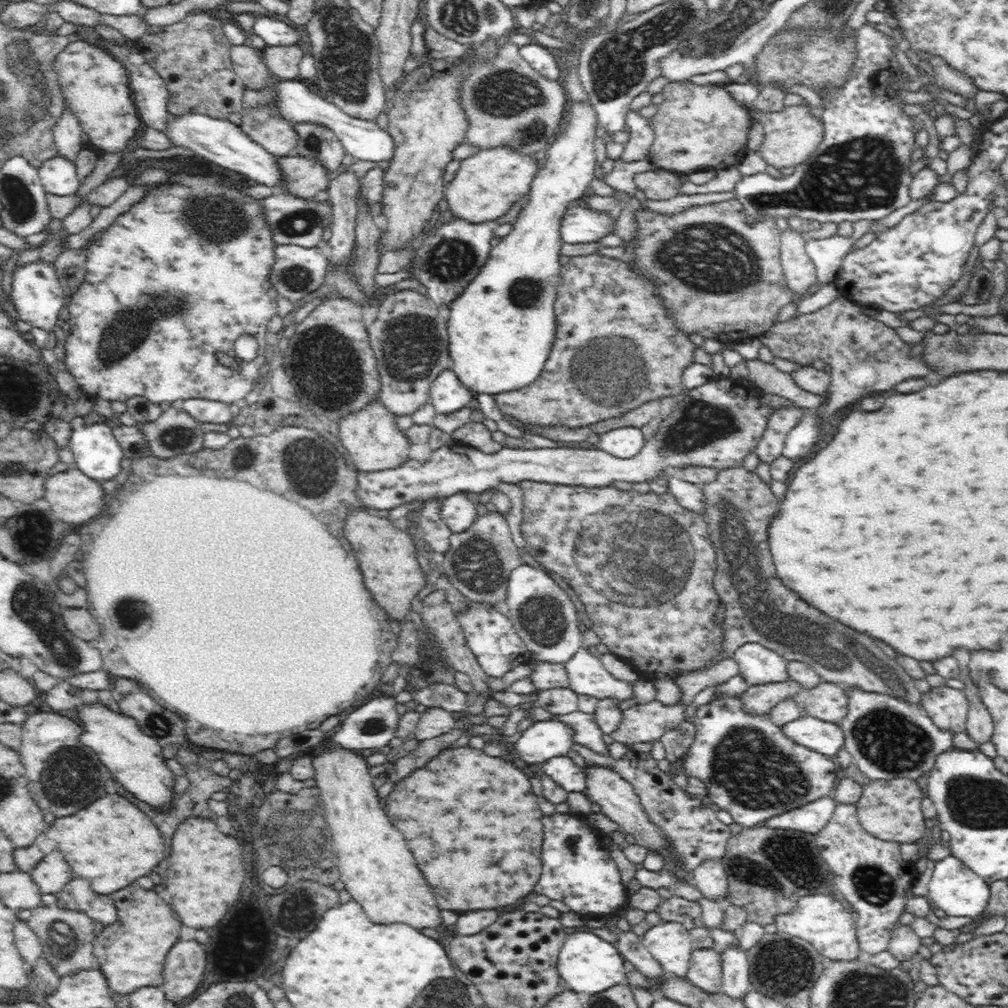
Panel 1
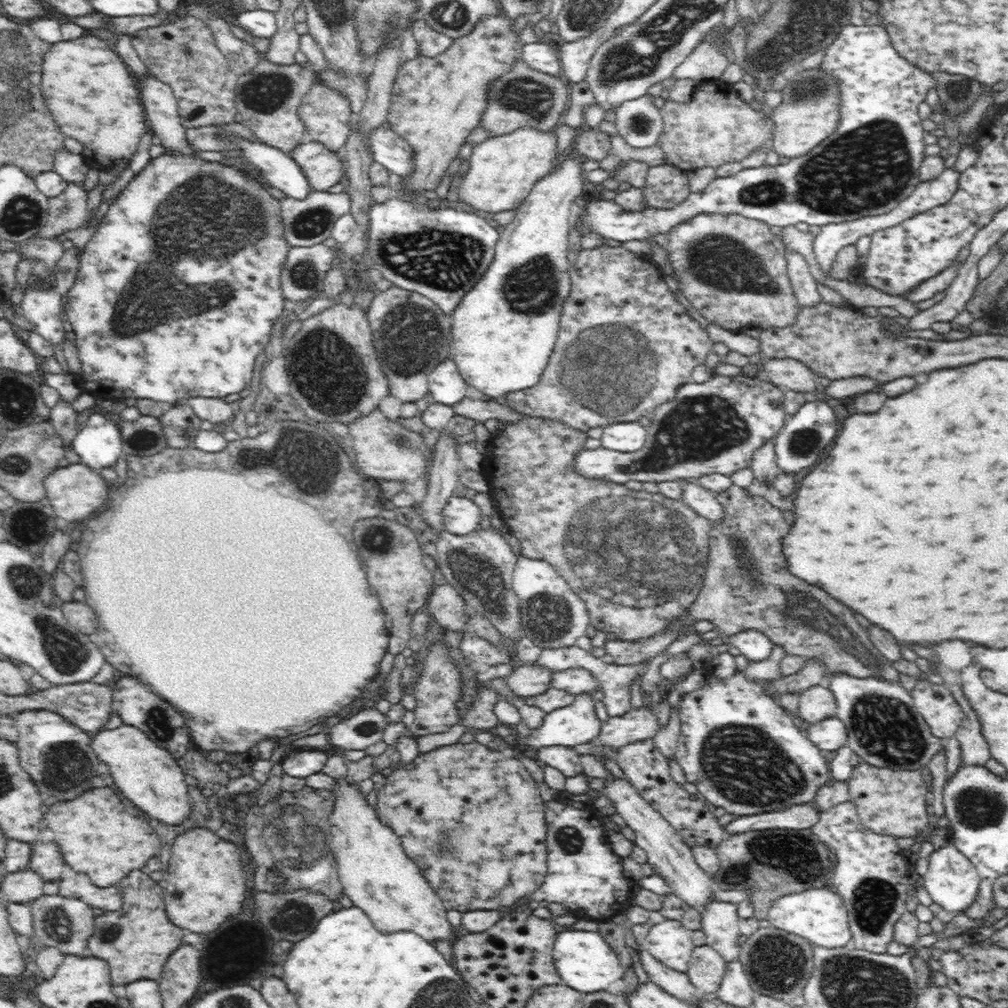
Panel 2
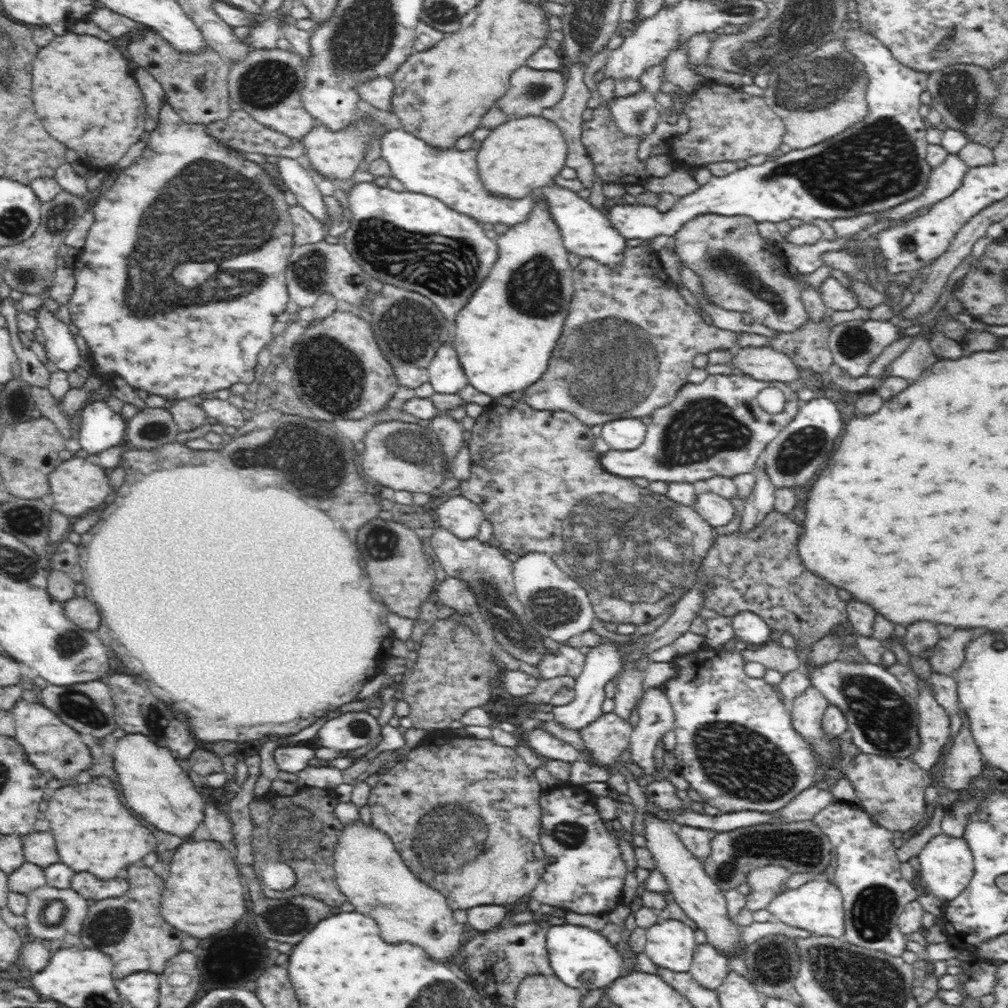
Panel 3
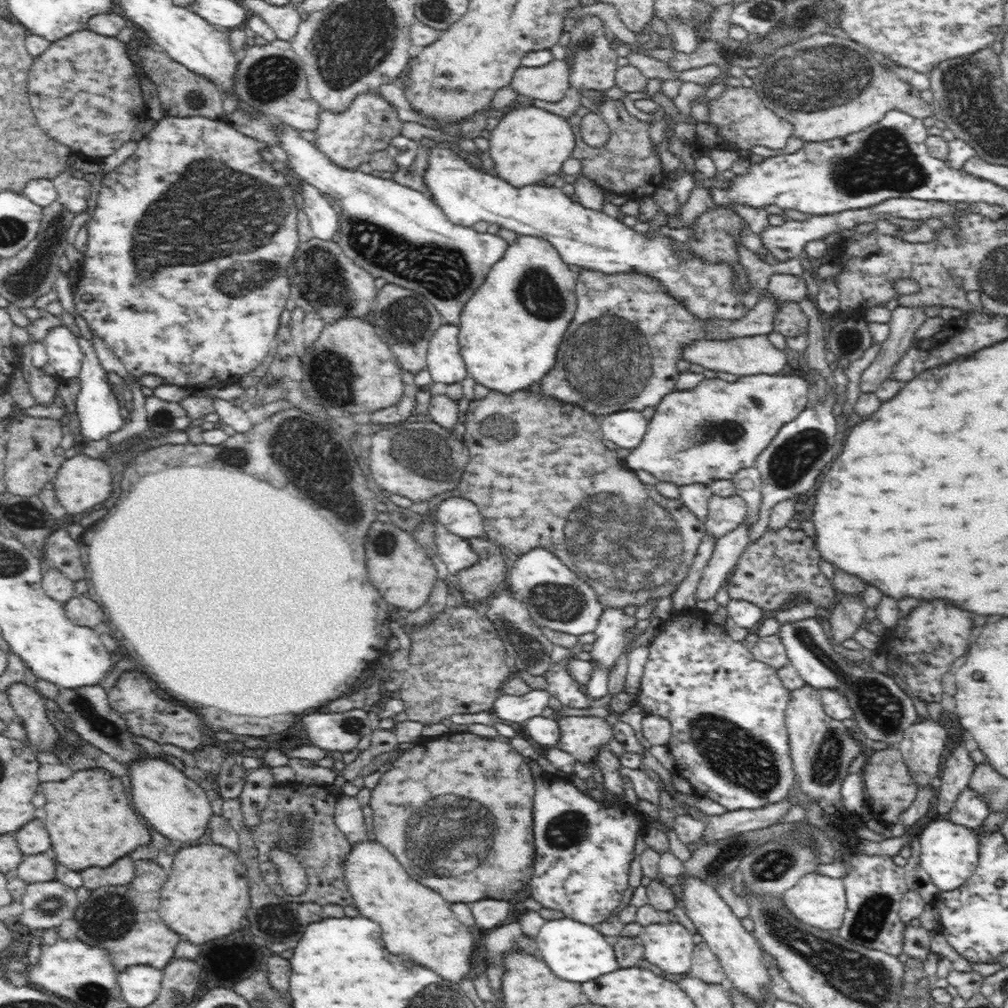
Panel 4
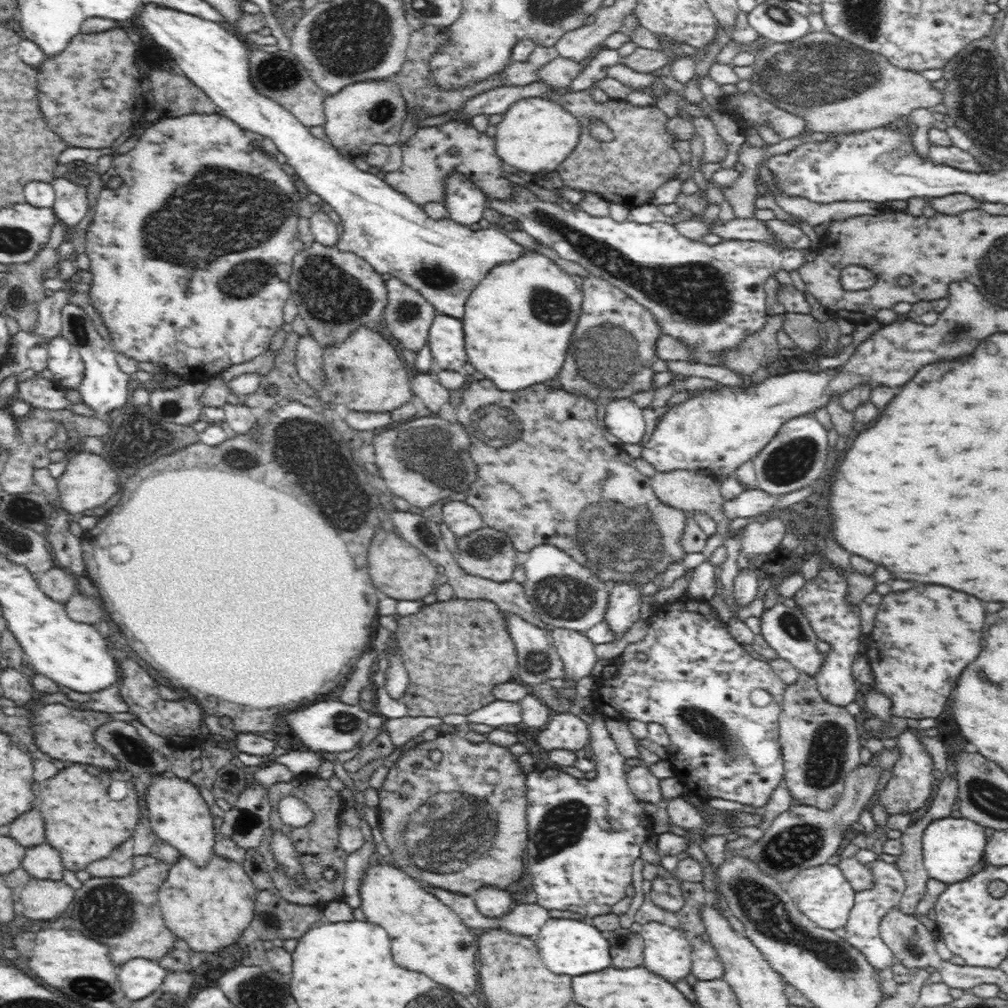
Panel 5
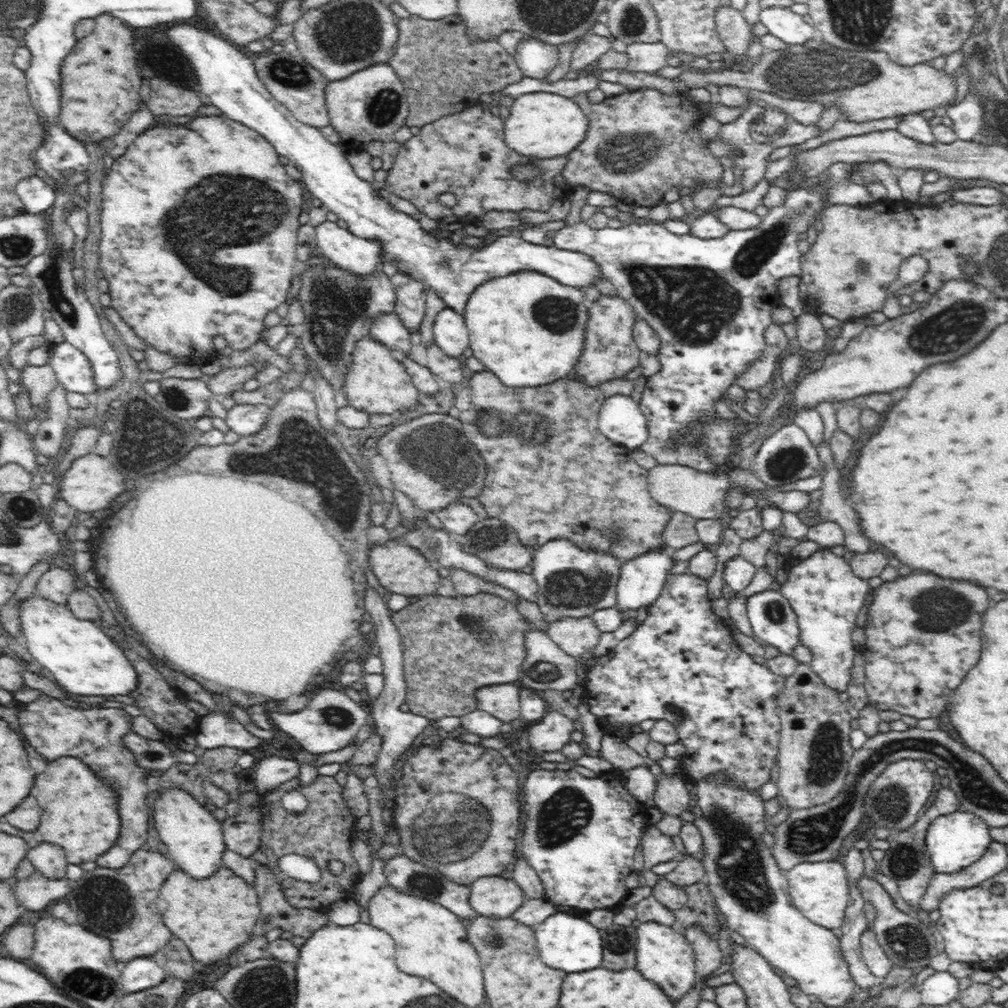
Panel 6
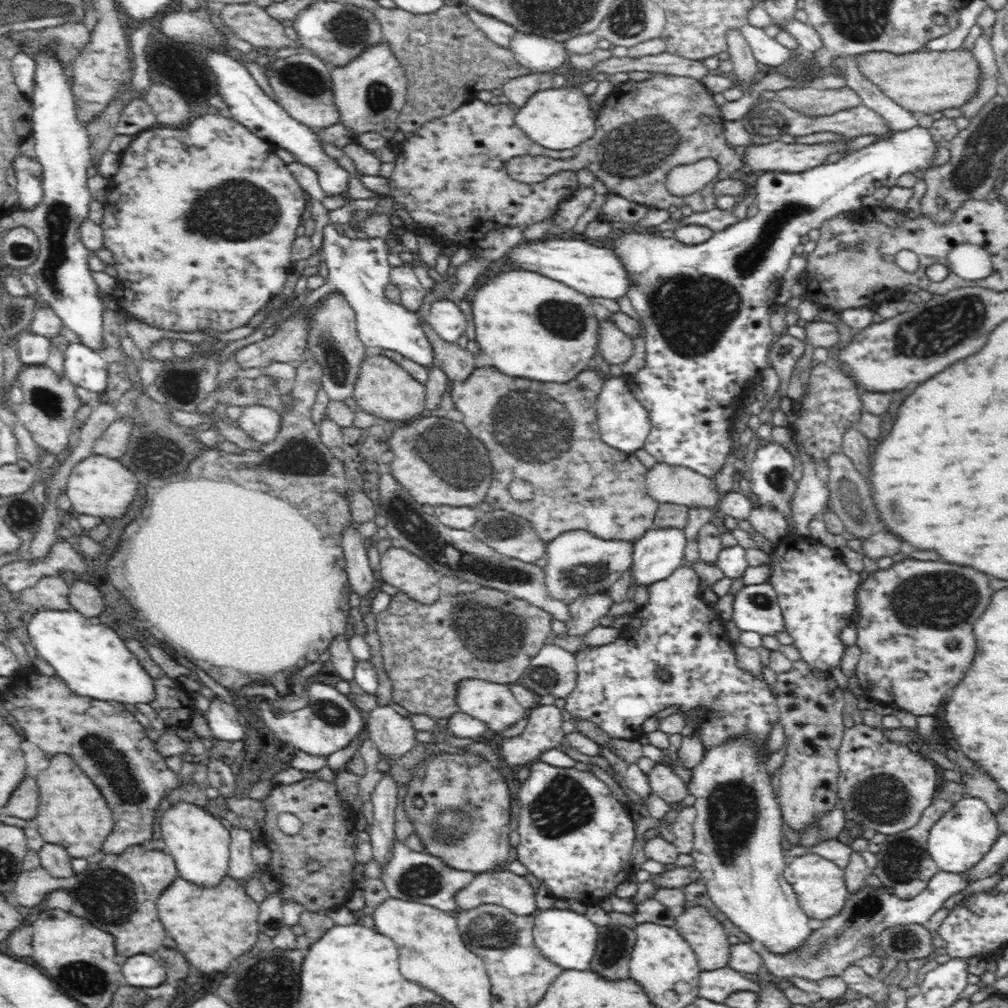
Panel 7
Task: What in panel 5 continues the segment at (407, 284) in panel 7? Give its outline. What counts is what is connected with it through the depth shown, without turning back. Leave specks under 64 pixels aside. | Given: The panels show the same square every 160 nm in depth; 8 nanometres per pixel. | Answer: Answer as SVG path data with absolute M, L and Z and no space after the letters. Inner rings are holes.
M392 277L385 280L387 305L383 310L386 328L408 350L418 352L429 338L429 328L437 312L418 291Z

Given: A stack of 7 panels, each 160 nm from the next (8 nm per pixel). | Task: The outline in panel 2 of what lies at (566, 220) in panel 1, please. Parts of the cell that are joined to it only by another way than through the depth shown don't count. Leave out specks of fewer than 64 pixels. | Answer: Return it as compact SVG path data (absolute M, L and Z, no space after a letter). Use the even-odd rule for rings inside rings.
M849 23L842 28L836 40L824 49L823 63L820 66L830 72L830 84L834 84L834 90L838 88L840 122L836 130L810 152L788 160L787 164L764 164L760 168L743 169L735 176L716 177L701 192L690 192L674 208L646 206L640 211L632 212L614 201L592 201L581 213L581 230L586 230L586 226L589 226L604 238L623 243L628 240L647 240L657 234L665 235L674 225L682 224L698 213L734 213L770 226L785 227L806 222L809 226L815 224L821 227L890 212L921 183L918 172L927 144L924 143L925 128L918 115L918 106L936 84L933 74L915 67L898 55L890 40L882 26L855 26Z

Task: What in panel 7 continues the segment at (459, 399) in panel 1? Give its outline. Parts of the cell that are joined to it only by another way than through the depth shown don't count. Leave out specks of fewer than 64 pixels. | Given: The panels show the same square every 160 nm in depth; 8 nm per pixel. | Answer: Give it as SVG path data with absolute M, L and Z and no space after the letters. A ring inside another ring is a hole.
M439 299L430 305L427 320L446 344L458 340L466 330L466 314L458 303L450 299Z

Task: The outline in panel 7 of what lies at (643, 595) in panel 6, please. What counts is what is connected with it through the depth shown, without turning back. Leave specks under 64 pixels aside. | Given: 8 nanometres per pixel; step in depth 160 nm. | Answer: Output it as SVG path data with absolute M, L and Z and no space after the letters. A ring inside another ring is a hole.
M654 526L650 528L639 540L633 543L633 565L631 590L635 586L650 586L662 578L670 576L678 567L684 565L684 549L687 538L684 528L675 526Z

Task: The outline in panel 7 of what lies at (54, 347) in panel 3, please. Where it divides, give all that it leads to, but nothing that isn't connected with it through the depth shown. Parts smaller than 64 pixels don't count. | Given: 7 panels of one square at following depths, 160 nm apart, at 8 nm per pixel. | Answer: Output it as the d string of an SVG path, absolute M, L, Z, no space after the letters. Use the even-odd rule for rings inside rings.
M69 343L65 350L64 363L66 377L76 387L87 388L95 394L108 388L110 365L85 344Z

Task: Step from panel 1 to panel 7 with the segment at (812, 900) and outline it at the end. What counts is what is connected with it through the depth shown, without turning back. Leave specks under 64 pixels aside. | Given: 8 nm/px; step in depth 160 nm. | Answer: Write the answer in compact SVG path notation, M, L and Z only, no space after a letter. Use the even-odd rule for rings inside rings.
M816 854L795 857L792 862L788 862L783 876L797 895L802 911L813 923L838 915L849 894L845 882L845 870Z

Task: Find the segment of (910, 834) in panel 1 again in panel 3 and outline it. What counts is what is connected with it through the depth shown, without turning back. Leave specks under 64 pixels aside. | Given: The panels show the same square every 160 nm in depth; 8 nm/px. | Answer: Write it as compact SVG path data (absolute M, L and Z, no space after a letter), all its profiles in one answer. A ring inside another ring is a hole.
M860 753L853 756L850 766L843 770L843 775L856 789L864 811L881 827L902 833L924 820L926 814L924 790L932 784L932 779L928 771L920 769L910 758Z

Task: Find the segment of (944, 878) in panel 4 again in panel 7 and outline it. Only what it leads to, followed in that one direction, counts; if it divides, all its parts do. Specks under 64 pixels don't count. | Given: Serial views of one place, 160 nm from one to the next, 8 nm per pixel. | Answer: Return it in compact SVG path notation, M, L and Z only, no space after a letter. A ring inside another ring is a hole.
M964 794L929 830L927 852L930 862L943 872L969 872L996 843L999 833L996 814L990 807L981 798Z

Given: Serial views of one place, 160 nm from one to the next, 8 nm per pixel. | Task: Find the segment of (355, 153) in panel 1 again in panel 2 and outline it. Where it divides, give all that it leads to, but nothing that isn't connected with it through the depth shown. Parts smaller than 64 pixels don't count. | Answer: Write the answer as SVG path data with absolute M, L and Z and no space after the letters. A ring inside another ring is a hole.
M374 128L369 136L369 150L375 162L382 164L390 173L406 177L415 168L407 140L391 128Z

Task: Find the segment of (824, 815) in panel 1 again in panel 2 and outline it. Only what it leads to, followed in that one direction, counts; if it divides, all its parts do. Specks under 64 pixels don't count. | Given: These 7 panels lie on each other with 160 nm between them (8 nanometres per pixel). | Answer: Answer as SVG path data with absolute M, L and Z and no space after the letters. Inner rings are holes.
M804 803L774 812L736 816L736 818L730 820L727 824L722 825L722 829L728 831L730 835L772 829L802 830L814 826L818 822L819 813L814 805Z

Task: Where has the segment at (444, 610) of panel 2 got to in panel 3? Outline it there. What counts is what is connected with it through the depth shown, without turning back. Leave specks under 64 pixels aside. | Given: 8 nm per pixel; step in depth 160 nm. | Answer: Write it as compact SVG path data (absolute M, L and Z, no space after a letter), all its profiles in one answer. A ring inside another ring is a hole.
M446 576L434 591L434 599L439 599L442 604L454 608L460 614L479 612L475 592L461 578Z

